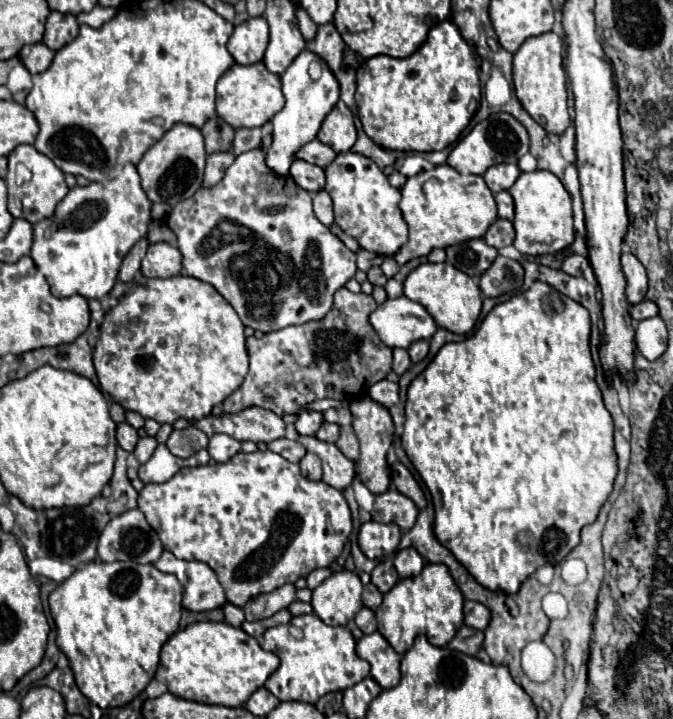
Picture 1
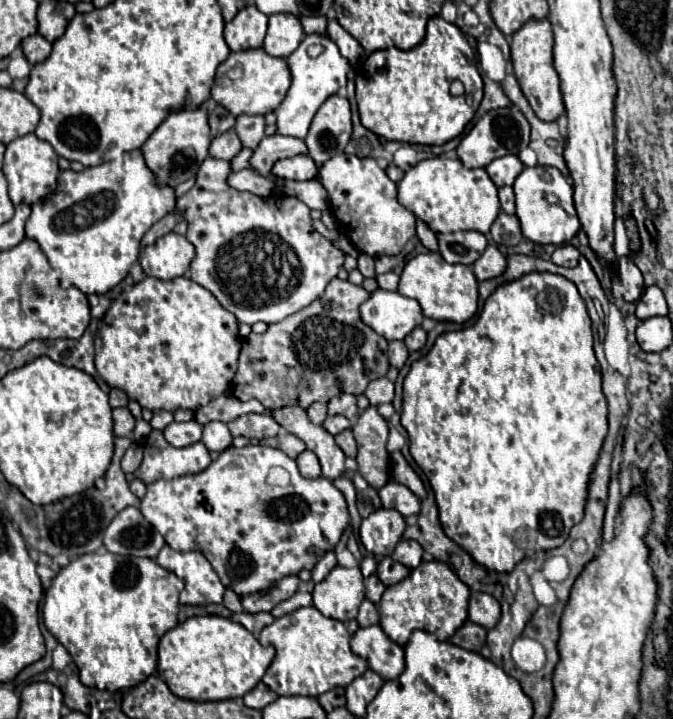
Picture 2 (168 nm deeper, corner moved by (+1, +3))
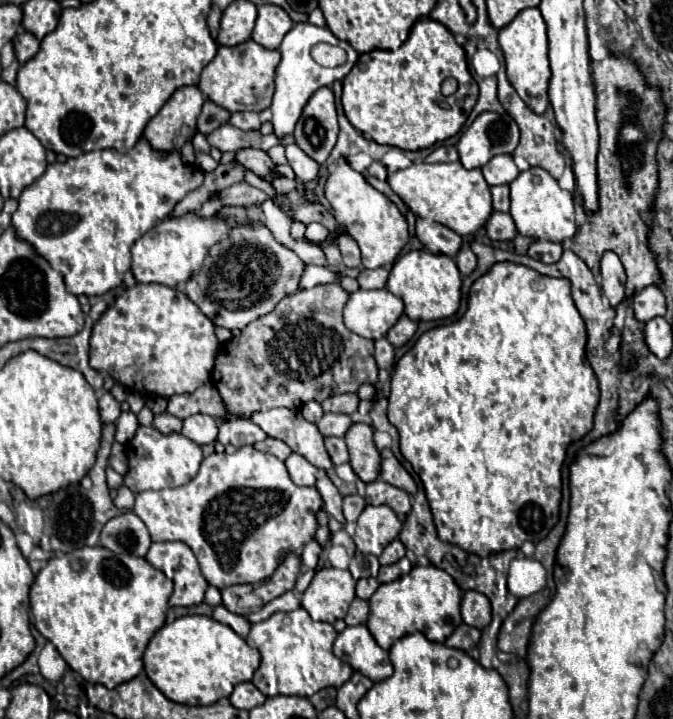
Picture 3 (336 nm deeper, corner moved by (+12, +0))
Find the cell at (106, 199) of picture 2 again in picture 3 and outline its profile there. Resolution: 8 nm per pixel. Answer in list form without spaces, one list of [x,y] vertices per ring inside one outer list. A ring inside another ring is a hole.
[[[140,138],[128,152],[94,150],[84,152],[66,162],[48,164],[46,172],[20,194],[18,210],[12,216],[12,226],[22,240],[28,240],[50,266],[64,274],[68,292],[80,296],[106,294],[122,284],[124,274],[130,270],[132,244],[160,220],[170,216],[174,206],[204,182],[204,170],[196,164],[184,164],[180,152],[154,150],[148,140]]]

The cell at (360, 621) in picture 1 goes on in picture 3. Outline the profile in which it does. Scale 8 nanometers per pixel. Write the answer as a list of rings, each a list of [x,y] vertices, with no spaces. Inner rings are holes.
[[[354,598],[344,622],[348,626],[356,626],[356,624],[366,624],[366,620],[368,620],[368,602],[360,600],[360,598]]]

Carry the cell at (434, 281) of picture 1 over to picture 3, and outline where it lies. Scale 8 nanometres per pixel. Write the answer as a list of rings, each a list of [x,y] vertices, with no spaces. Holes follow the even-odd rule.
[[[410,250],[404,256],[400,256],[392,270],[390,278],[386,282],[386,288],[402,298],[406,306],[406,316],[410,320],[442,320],[452,316],[460,306],[460,286],[462,278],[456,268],[456,262],[446,254],[432,254],[430,250]]]

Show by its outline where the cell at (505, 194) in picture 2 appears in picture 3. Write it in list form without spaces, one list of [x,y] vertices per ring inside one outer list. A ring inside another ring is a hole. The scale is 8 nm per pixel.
[[[506,184],[504,186],[492,186],[492,204],[494,204],[494,210],[508,212],[508,208],[510,208],[510,188]]]

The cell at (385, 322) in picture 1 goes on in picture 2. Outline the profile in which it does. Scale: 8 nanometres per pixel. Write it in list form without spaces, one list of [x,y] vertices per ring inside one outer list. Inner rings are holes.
[[[377,289],[361,305],[361,319],[375,333],[393,341],[405,339],[413,329],[417,329],[423,323],[423,313],[415,299],[403,297],[397,291]]]

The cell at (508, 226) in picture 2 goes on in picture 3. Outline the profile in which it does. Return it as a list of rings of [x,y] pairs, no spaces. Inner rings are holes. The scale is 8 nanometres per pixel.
[[[492,212],[486,224],[486,232],[490,240],[512,240],[518,234],[512,216],[506,212]]]

